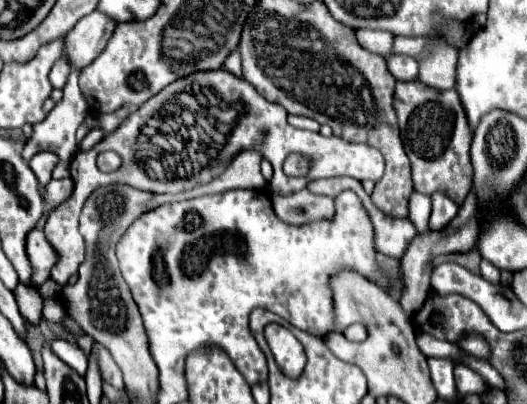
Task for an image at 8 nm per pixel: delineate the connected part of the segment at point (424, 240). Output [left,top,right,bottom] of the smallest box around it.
[400,194,478,316]

